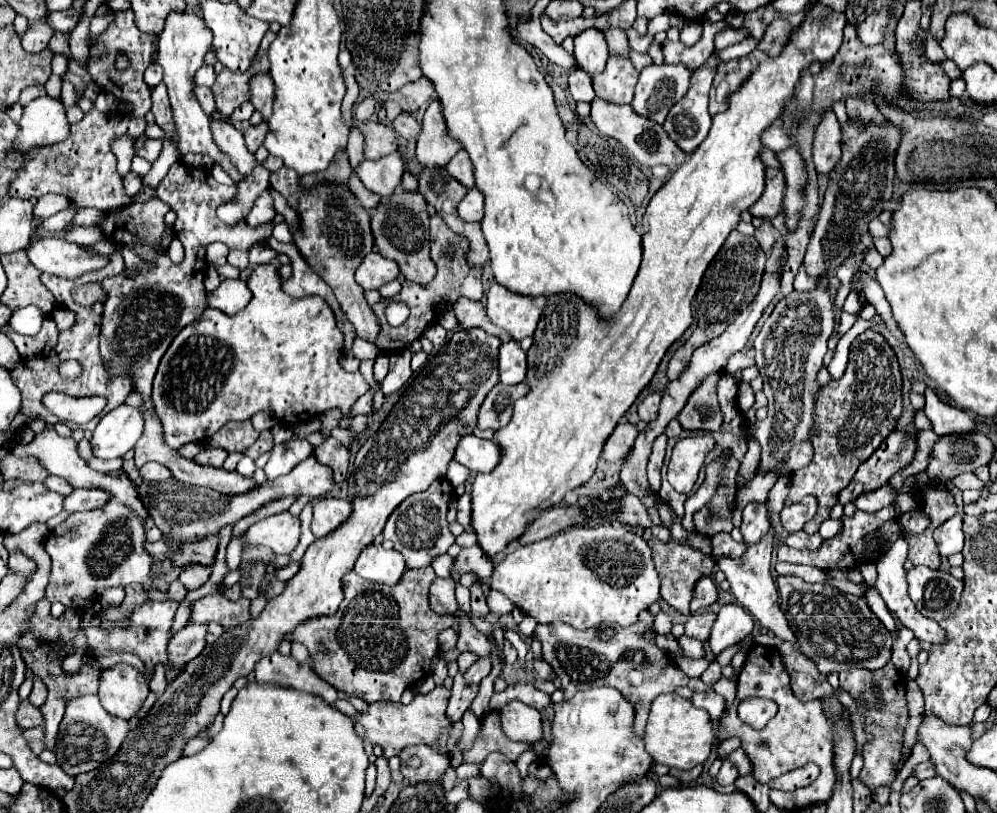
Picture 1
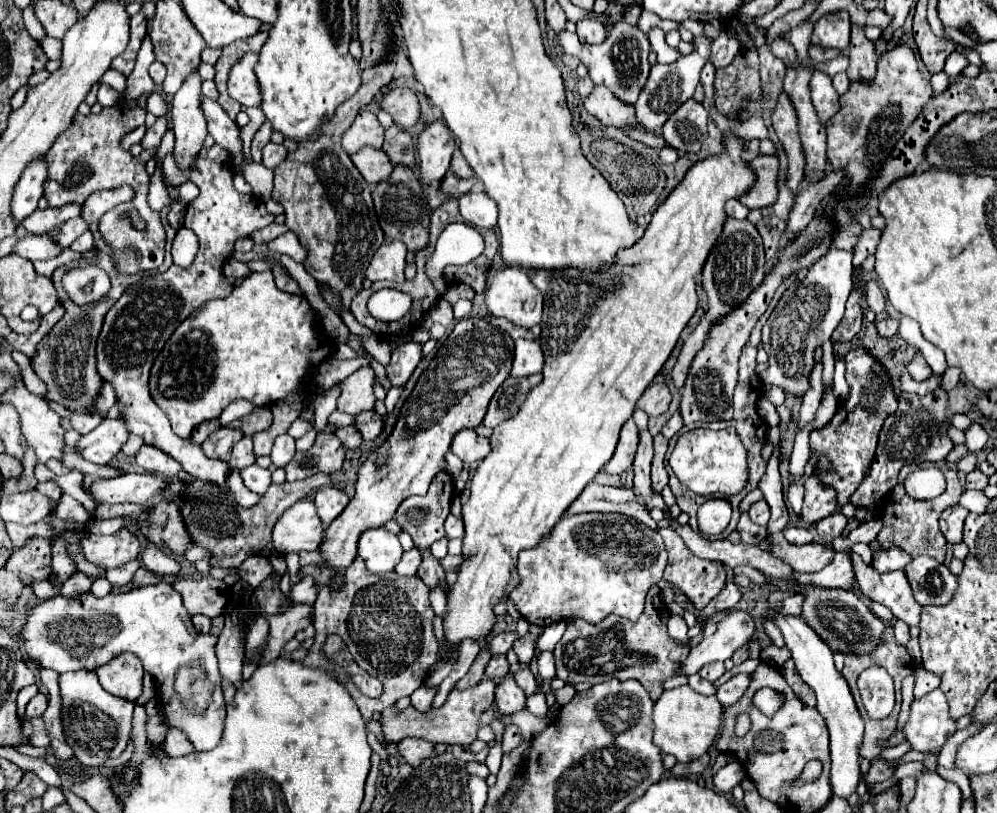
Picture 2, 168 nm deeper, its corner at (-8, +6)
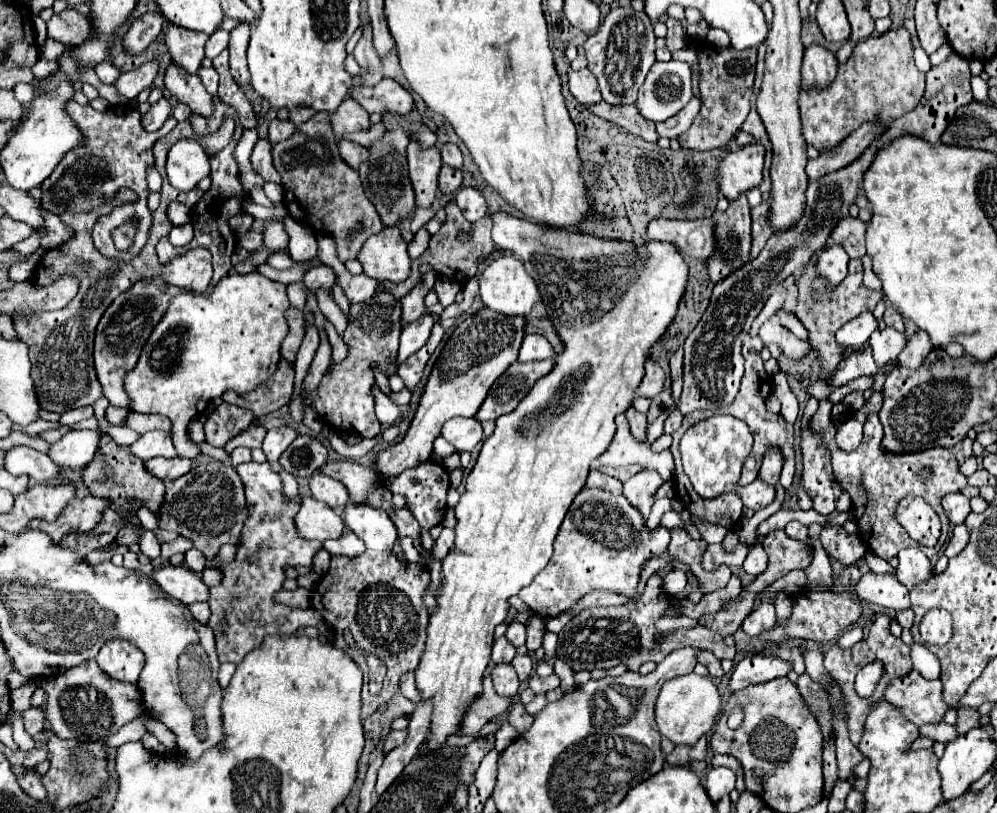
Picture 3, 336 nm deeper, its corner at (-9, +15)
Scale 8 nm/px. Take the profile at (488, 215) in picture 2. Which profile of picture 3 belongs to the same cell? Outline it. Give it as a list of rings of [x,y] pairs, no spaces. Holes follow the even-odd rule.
[[[460,188],[456,192],[454,200],[460,206],[460,210],[468,222],[476,222],[490,214],[490,208],[488,208],[482,192],[476,188]]]

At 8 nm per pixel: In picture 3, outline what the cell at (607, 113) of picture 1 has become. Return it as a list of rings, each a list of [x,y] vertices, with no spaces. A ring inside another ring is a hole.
[[[584,68],[580,72],[570,70],[568,76],[570,76],[570,92],[580,104],[592,106],[592,104],[602,102],[602,96],[598,90],[598,80],[594,78],[594,74],[588,68]]]

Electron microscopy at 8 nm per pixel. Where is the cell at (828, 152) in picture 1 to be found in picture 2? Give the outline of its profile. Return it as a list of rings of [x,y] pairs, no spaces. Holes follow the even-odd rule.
[[[815,69],[813,77],[809,81],[809,89],[811,89],[813,107],[815,107],[817,115],[821,117],[821,123],[825,125],[825,121],[829,121],[829,117],[833,117],[839,109],[839,95],[831,85],[831,77],[827,73]]]

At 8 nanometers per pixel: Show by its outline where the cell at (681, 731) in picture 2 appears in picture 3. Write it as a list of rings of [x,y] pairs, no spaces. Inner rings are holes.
[[[694,672],[668,680],[662,686],[660,696],[656,700],[658,730],[664,738],[672,740],[678,746],[682,746],[682,744],[694,746],[700,740],[700,736],[704,736],[712,730],[718,712],[720,712],[720,694],[718,694],[716,686],[712,684],[710,678],[702,678]]]

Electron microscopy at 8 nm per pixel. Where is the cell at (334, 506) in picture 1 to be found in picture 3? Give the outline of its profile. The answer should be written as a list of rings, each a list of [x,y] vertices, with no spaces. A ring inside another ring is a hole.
[[[314,472],[310,478],[310,492],[316,500],[326,502],[334,512],[342,512],[346,508],[348,502],[348,492],[342,486],[342,482],[322,474],[322,472]]]

